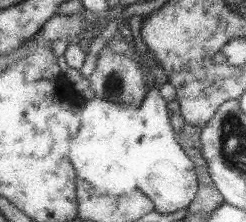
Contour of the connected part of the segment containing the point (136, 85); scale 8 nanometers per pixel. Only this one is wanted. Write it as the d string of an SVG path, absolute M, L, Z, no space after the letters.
M104 46L88 78L95 97L138 107L147 87L141 69L132 59Z

